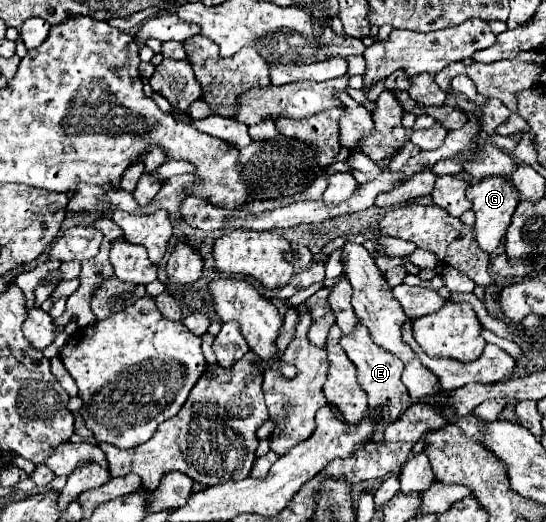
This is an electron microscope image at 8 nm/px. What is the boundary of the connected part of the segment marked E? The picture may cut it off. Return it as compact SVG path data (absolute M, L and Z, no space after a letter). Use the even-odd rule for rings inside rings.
M361 322L357 324L355 332L341 338L341 346L347 352L349 360L355 364L359 384L363 386L363 390L367 392L367 398L369 398L369 408L375 412L375 414L371 414L371 418L375 418L375 422L377 422L373 436L383 434L385 424L395 422L413 404L411 398L407 398L407 388L401 382L403 362L399 362L399 358L395 358L391 352L375 346L375 342L371 342L371 338L367 334L367 328Z

